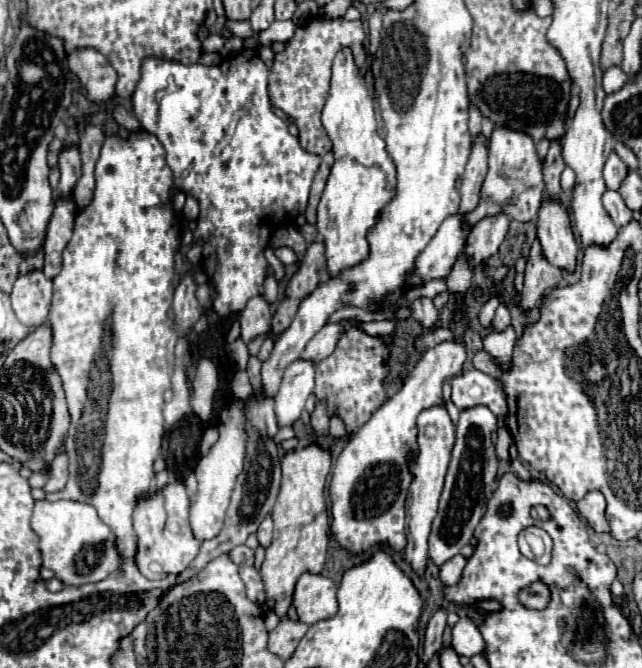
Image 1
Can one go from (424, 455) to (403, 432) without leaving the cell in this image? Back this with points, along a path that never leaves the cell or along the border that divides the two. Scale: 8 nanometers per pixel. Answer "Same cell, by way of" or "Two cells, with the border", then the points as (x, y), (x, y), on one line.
Two cells, with the border (406, 533), (405, 502), (409, 486), (413, 481), (413, 475), (410, 473), (408, 465), (411, 456), (416, 450), (416, 419), (424, 409), (442, 403)

